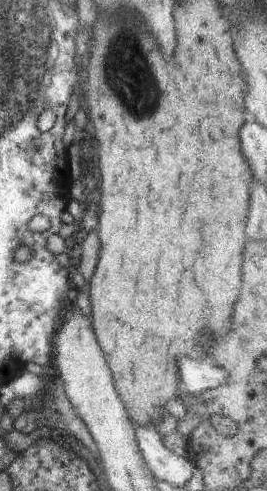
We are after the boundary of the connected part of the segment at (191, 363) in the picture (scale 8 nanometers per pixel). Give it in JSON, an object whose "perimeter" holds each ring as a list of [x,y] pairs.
{"perimeter":[[[184,359],[180,361],[178,369],[180,369],[180,377],[187,393],[200,394],[229,382],[228,372],[212,361],[202,363],[194,359]]]}

